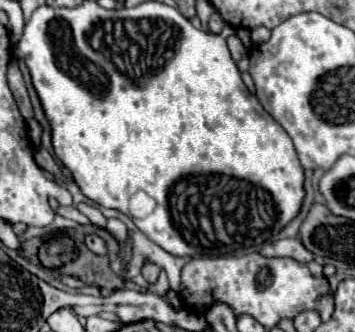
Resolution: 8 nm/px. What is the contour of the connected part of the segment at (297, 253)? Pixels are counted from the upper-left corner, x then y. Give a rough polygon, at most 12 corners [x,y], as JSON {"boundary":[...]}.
{"boundary":[[281,239],[261,249],[265,257],[313,261],[301,239]]}

